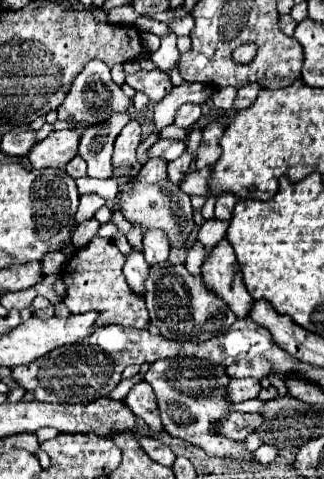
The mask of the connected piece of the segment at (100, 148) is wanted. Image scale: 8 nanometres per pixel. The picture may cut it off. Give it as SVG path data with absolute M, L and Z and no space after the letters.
M113 113L107 123L89 127L81 135L79 157L87 163L87 175L97 179L113 177L113 143L121 133L121 127L129 121L129 113Z

